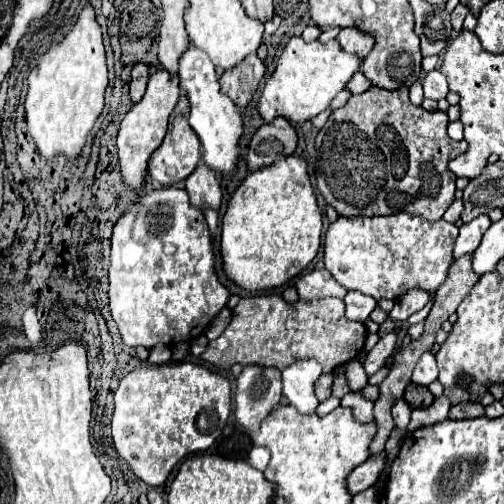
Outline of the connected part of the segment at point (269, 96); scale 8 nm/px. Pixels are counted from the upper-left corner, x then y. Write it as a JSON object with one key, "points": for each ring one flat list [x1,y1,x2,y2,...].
{"points":[[291,37,285,45,281,57,275,61,275,71,269,75,261,89,257,109,265,123,275,117,285,117,291,125,313,119,317,113,325,111,331,99,345,87,345,83,359,71,361,59,351,53,343,53,337,41,303,41,301,37]]}

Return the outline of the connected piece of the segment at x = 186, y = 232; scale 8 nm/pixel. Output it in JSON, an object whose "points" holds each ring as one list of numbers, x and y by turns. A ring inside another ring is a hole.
{"points":[[163,187,163,189,155,189,155,191,149,191,149,193,143,193,137,203,133,203,129,209,125,209,121,213,121,217,115,221,113,225,113,237,111,237,111,267,109,267,109,309,111,309,111,317,115,319,117,327,119,327,119,333,121,333,121,339,125,345,129,347,147,347,151,349,153,345,157,343,165,343,165,345,175,345,175,343,181,343,181,341,189,341,189,339,195,339,199,337,201,333,204,333,205,327,209,325,209,321,225,307,227,299,229,299,229,291,217,281,217,275,213,271,213,247,211,247,211,235,209,235,209,229,207,229,207,223,205,223,205,217,199,209,193,209,189,205,189,197,185,193,185,189,177,189,177,187]]}

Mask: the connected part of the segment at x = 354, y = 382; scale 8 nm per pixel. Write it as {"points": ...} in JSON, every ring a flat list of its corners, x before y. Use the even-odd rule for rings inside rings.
{"points":[[351,359,349,363,345,363,345,377,349,381,351,391,361,391,367,385,367,373,359,359]]}

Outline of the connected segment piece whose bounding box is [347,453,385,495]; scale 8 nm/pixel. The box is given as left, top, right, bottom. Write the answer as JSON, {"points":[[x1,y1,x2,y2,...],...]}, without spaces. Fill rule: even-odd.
{"points":[[385,453,357,465,357,469,353,469,353,473,349,473,349,479,347,479,349,493,357,495,359,491,365,491,367,487,373,487,375,481,379,479,379,473,383,471,383,467,385,467]]}

